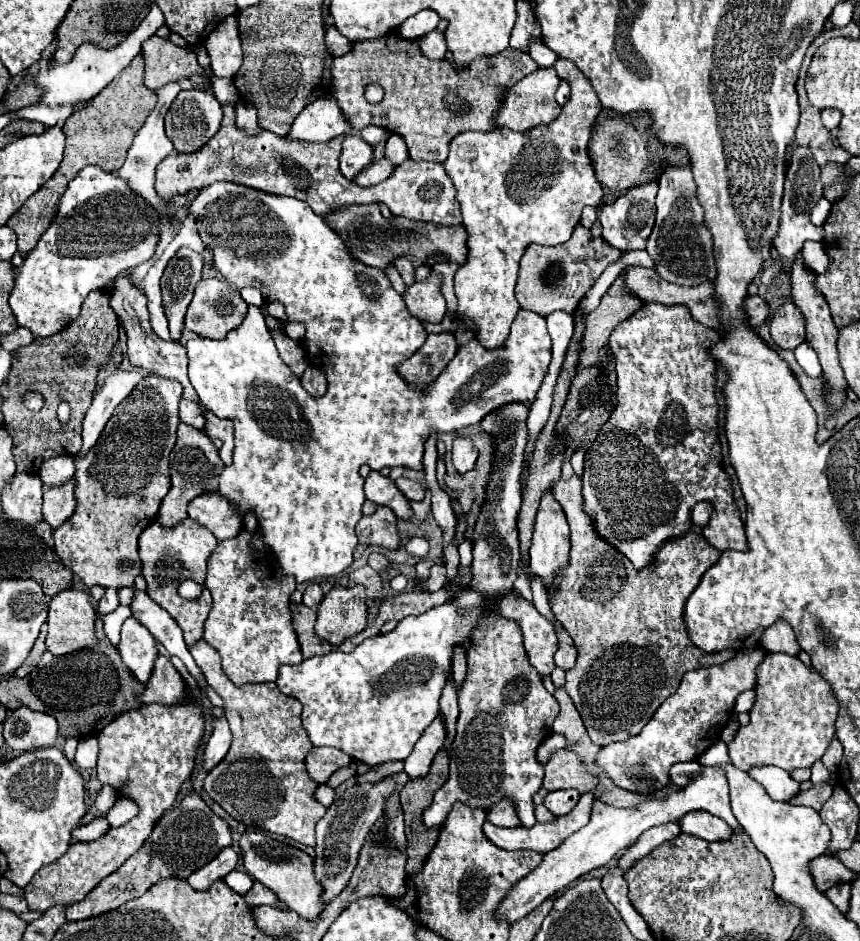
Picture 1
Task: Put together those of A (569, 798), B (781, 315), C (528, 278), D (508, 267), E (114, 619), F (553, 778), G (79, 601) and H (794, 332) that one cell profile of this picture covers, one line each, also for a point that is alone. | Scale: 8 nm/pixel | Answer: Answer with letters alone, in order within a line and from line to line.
A
B H
C
D
E
F
G

